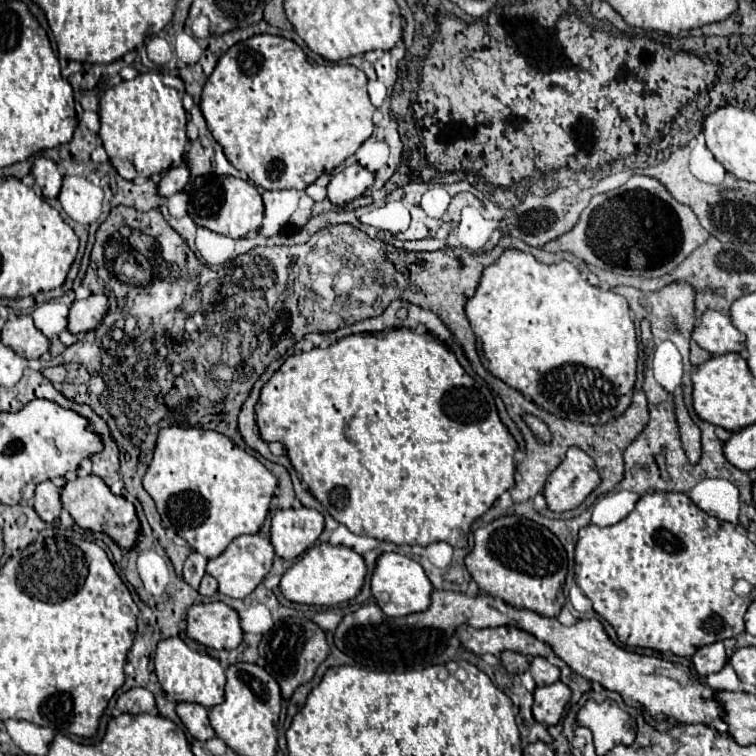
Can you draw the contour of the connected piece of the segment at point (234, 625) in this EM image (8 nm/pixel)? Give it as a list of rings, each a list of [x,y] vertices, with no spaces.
[[[199,603],[187,611],[187,637],[211,649],[235,649],[243,641],[239,615],[225,603]]]

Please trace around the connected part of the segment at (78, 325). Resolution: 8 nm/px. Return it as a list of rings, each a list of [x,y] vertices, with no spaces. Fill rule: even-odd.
[[[103,293],[89,295],[87,299],[73,301],[69,315],[67,315],[67,329],[73,335],[87,333],[95,329],[107,313],[107,297]]]

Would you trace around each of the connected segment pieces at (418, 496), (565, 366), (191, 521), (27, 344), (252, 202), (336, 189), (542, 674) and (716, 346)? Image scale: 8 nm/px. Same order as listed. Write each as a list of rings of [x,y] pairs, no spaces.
[[[387,329],[381,333],[349,335],[327,349],[315,347],[307,353],[287,357],[287,361],[273,373],[273,377],[261,389],[259,403],[255,405],[255,423],[265,443],[277,441],[283,445],[293,469],[299,473],[311,495],[331,513],[335,521],[343,523],[349,531],[357,535],[367,535],[395,545],[407,543],[427,547],[435,541],[445,541],[451,547],[467,547],[471,523],[479,519],[499,499],[501,493],[509,491],[515,485],[513,455],[517,451],[517,441],[501,423],[487,385],[479,385],[473,377],[469,377],[455,359],[455,355],[449,349],[445,349],[441,341],[429,337],[427,333],[417,333],[411,329]]]
[[[505,249],[503,255],[497,259],[497,263],[491,263],[477,285],[477,291],[471,299],[467,299],[465,303],[465,315],[471,323],[471,329],[475,333],[475,337],[481,341],[481,351],[483,351],[483,367],[495,375],[497,379],[505,381],[509,387],[521,391],[527,399],[531,399],[537,407],[569,419],[569,421],[577,421],[577,423],[587,423],[587,425],[603,425],[613,417],[619,417],[631,401],[633,395],[633,385],[635,385],[635,369],[637,369],[637,335],[635,335],[635,325],[631,321],[631,313],[629,313],[629,305],[625,301],[625,297],[613,293],[613,291],[601,291],[597,287],[591,287],[591,283],[587,279],[581,277],[581,273],[569,263],[569,261],[559,261],[559,263],[551,263],[545,265],[541,261],[537,261],[533,255],[525,253],[525,251],[517,251],[517,249]]]
[[[167,427],[159,429],[143,487],[153,497],[163,525],[175,529],[193,551],[213,559],[225,551],[233,537],[259,533],[277,479],[263,463],[217,431]]]
[[[29,315],[7,319],[1,331],[1,339],[7,347],[25,359],[39,359],[49,349],[47,337],[33,325]]]
[[[215,173],[201,175],[193,181],[187,183],[185,193],[189,195],[189,217],[219,235],[231,237],[231,239],[241,239],[249,231],[257,231],[263,221],[263,201],[259,189],[243,179],[237,177],[219,177]]]
[[[349,163],[349,165],[341,167],[329,181],[327,199],[335,207],[341,207],[341,205],[361,197],[373,185],[373,181],[375,181],[375,175],[371,171],[367,171],[363,165]]]
[[[535,657],[531,661],[531,669],[529,671],[531,671],[537,687],[551,685],[551,683],[559,681],[559,669],[555,665],[551,665],[545,657]]]
[[[711,309],[703,311],[699,325],[693,327],[693,339],[711,355],[743,353],[745,349],[745,337],[741,337],[741,331],[727,315]]]

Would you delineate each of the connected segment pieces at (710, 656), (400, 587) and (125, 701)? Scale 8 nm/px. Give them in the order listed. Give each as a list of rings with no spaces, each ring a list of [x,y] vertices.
[[[713,643],[713,645],[699,647],[699,649],[695,651],[695,655],[691,657],[691,663],[693,663],[695,671],[697,671],[701,677],[705,677],[705,675],[709,675],[709,673],[721,671],[721,667],[727,663],[723,643]]]
[[[381,553],[375,561],[375,571],[371,575],[371,593],[381,607],[381,611],[389,617],[403,617],[411,613],[425,611],[429,607],[429,597],[431,597],[431,583],[423,571],[423,567],[399,553]]]
[[[129,689],[127,693],[119,695],[117,709],[123,713],[131,713],[131,715],[151,713],[155,709],[153,693],[149,693],[147,689]]]

